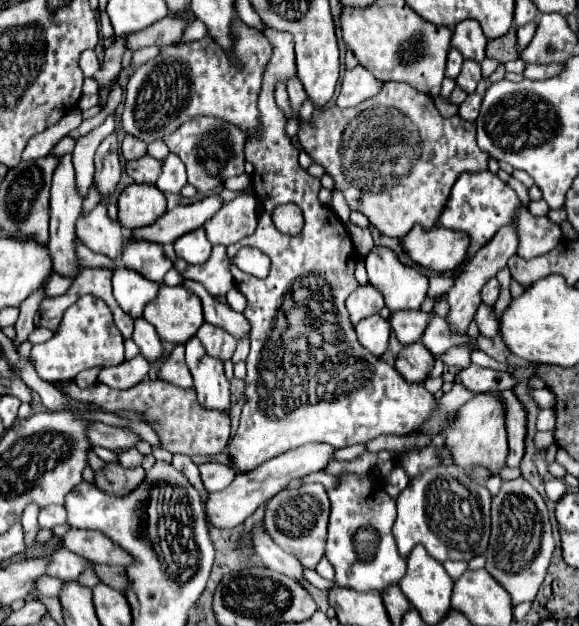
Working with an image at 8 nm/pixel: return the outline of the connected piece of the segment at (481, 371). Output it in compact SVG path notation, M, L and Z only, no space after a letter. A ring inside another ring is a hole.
M470 364L468 368L464 368L460 374L460 384L464 388L468 388L474 394L480 392L500 392L500 390L508 390L514 388L518 384L518 380L506 372L496 372L490 368L482 368L476 364Z

